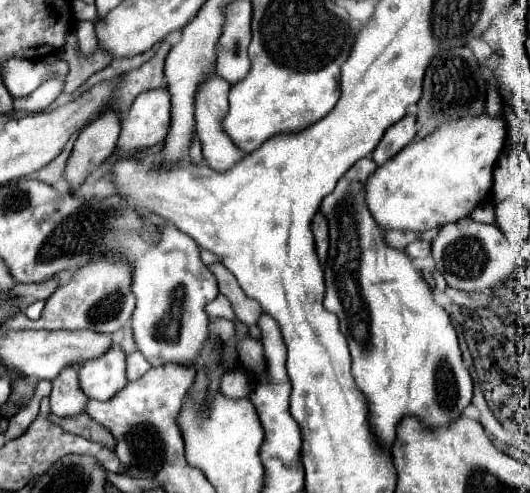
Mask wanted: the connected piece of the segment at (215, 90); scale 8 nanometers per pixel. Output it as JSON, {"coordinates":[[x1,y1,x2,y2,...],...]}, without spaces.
{"coordinates":[[213,71,211,73,211,79,207,79,207,83,203,83,203,87,199,87,199,95,195,95,197,135,199,135,201,143,203,143,203,157,205,157,207,165,213,167,215,171,227,171,227,169,231,169,231,165,235,165,241,157,247,155,239,147,235,147,233,141,221,129,221,119,223,119,223,115,229,109,229,103,227,103,229,87,231,85,225,79,219,79,219,75]]}

